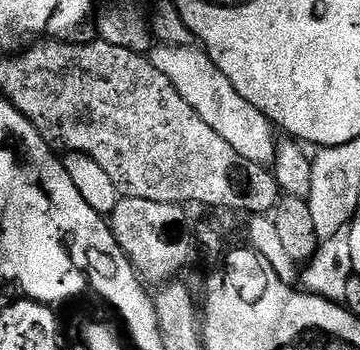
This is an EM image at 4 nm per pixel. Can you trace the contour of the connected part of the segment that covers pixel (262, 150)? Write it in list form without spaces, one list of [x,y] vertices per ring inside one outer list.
[[[157,45],[148,52],[147,58],[175,89],[179,89],[179,97],[183,97],[183,101],[187,101],[187,105],[191,105],[191,109],[195,109],[195,113],[199,113],[199,117],[203,117],[203,121],[207,121],[207,125],[211,125],[211,129],[215,129],[215,133],[239,153],[239,157],[247,157],[252,163],[272,164],[278,142],[273,124],[255,109],[255,105],[251,105],[251,101],[243,101],[243,97],[235,93],[235,85],[223,77],[215,61],[211,61],[200,46]]]

